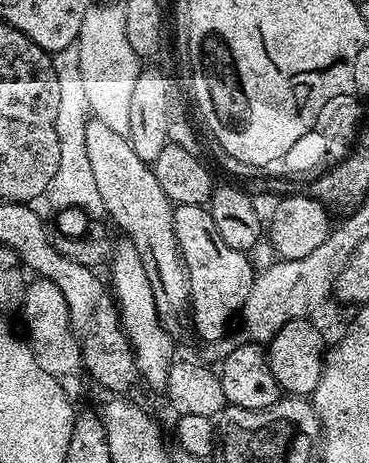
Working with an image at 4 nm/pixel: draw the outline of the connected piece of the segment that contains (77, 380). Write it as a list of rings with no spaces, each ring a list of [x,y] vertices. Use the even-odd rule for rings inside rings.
[[[36,277],[31,281],[26,283],[21,303],[23,318],[27,321],[25,341],[27,345],[31,347],[37,364],[41,364],[41,369],[43,369],[48,376],[53,376],[53,380],[57,380],[57,384],[61,384],[61,392],[65,392],[65,396],[69,399],[78,399],[78,394],[83,390],[83,378],[85,382],[83,353],[79,347],[79,337],[73,332],[73,324],[69,320],[69,308],[65,304],[65,296],[61,296],[61,288],[57,288],[57,284],[53,284],[48,278]]]

